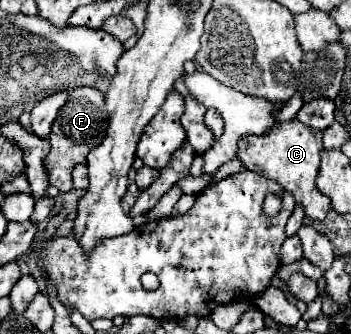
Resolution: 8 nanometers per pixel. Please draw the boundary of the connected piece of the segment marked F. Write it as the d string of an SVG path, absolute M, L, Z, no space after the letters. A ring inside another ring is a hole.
M75 88L69 92L69 100L59 110L53 126L51 126L51 152L45 158L45 172L49 184L59 188L59 192L69 192L73 188L72 171L75 164L85 164L87 154L95 148L107 132L109 114L105 108L105 96L93 88Z

